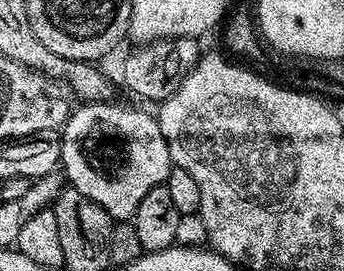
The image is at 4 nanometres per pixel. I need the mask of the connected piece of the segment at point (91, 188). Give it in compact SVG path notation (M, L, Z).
M114 101L88 102L72 109L71 117L61 127L61 170L69 181L70 189L89 196L112 220L131 220L137 212L137 204L152 188L164 185L172 168L165 136L161 136L158 117L146 114L135 106L114 106Z

